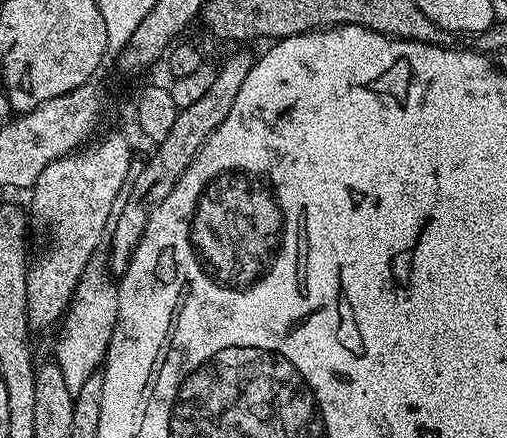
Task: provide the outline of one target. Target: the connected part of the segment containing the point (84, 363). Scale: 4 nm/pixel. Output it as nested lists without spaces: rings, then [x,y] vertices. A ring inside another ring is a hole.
[[[107,247],[96,248],[90,262],[86,264],[86,270],[79,278],[72,300],[58,326],[60,332],[56,340],[53,359],[62,370],[66,388],[72,395],[82,390],[82,385],[92,373],[103,365],[113,327],[117,322],[118,302],[114,282],[110,280],[112,272],[108,263],[108,254]]]

